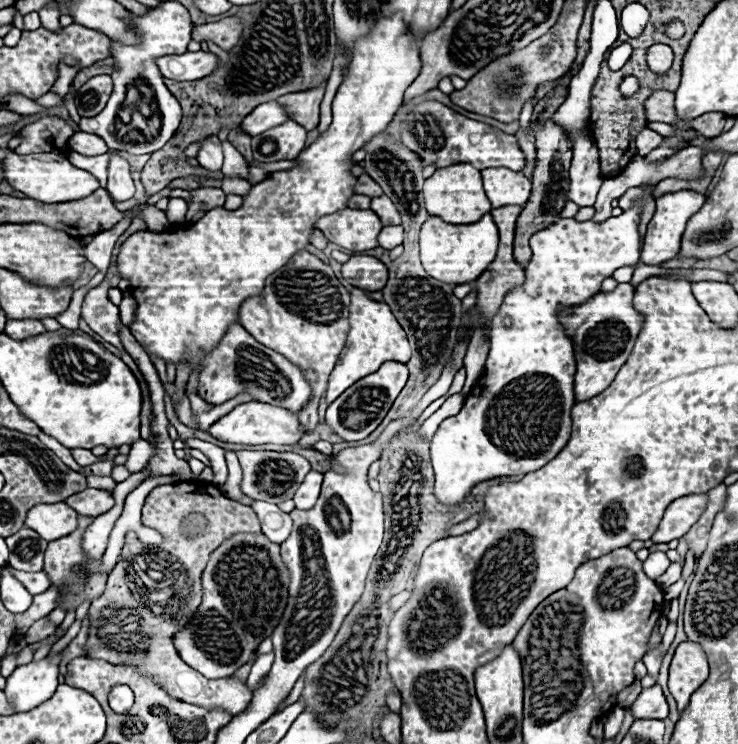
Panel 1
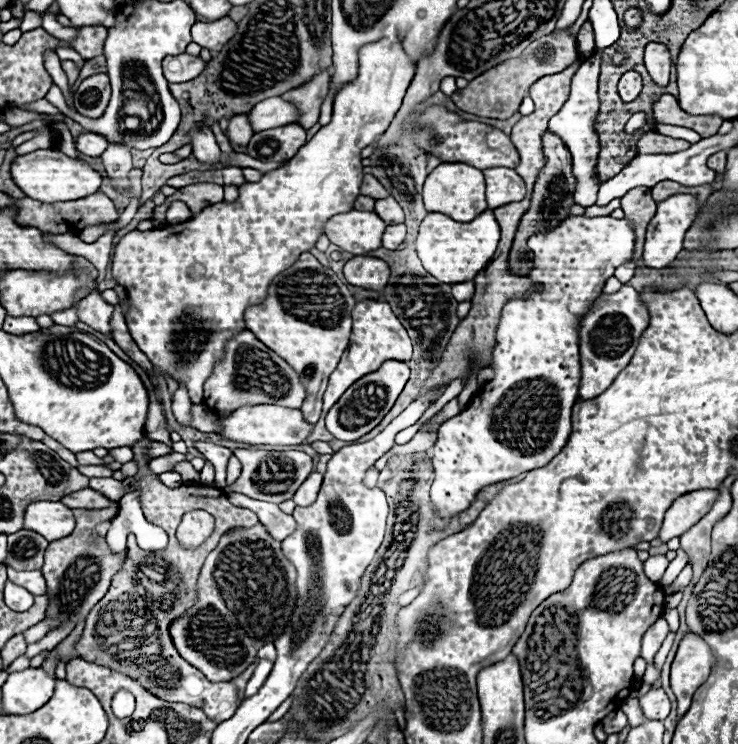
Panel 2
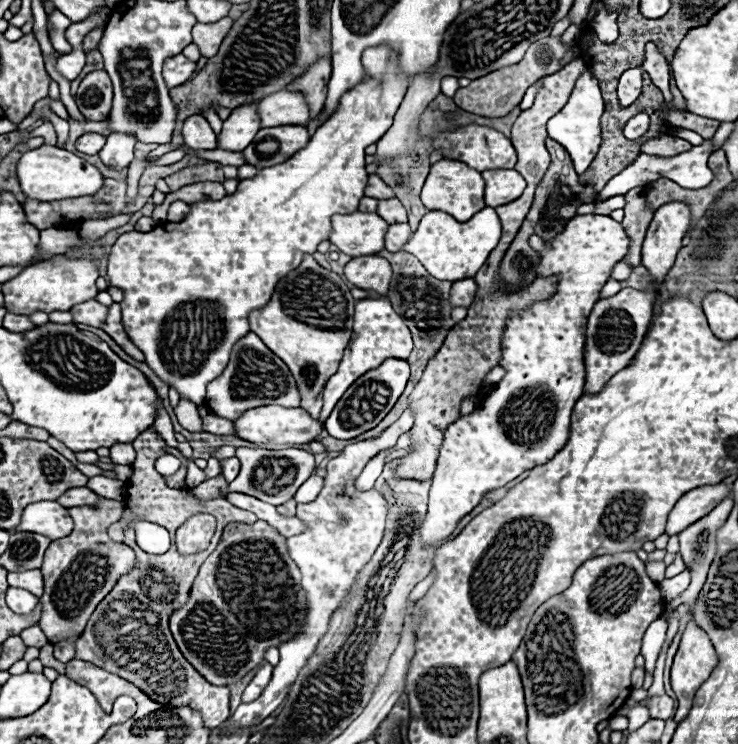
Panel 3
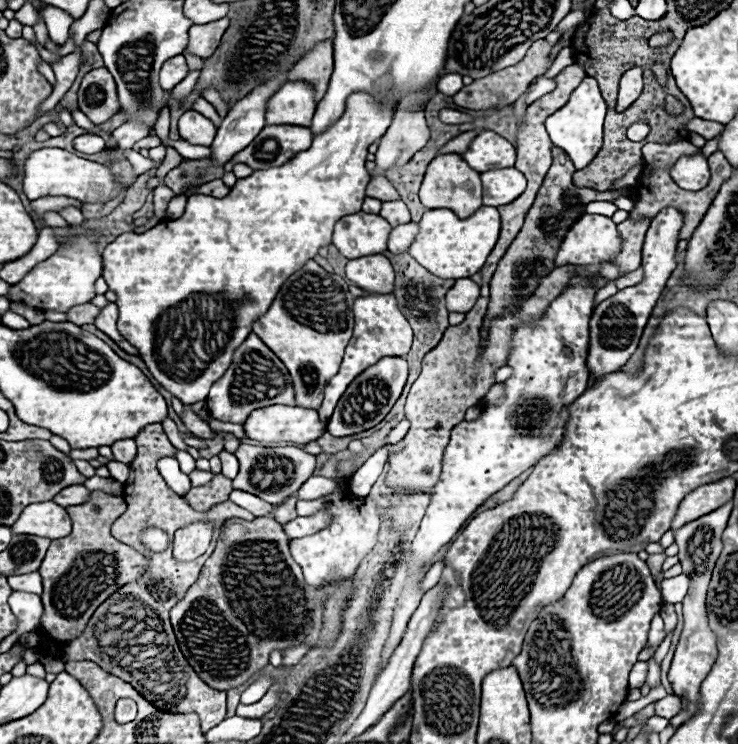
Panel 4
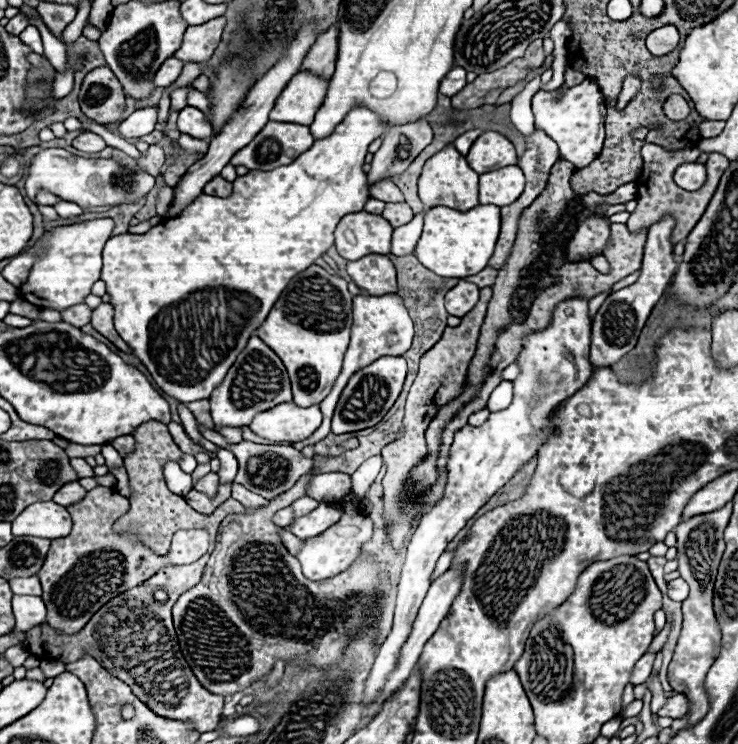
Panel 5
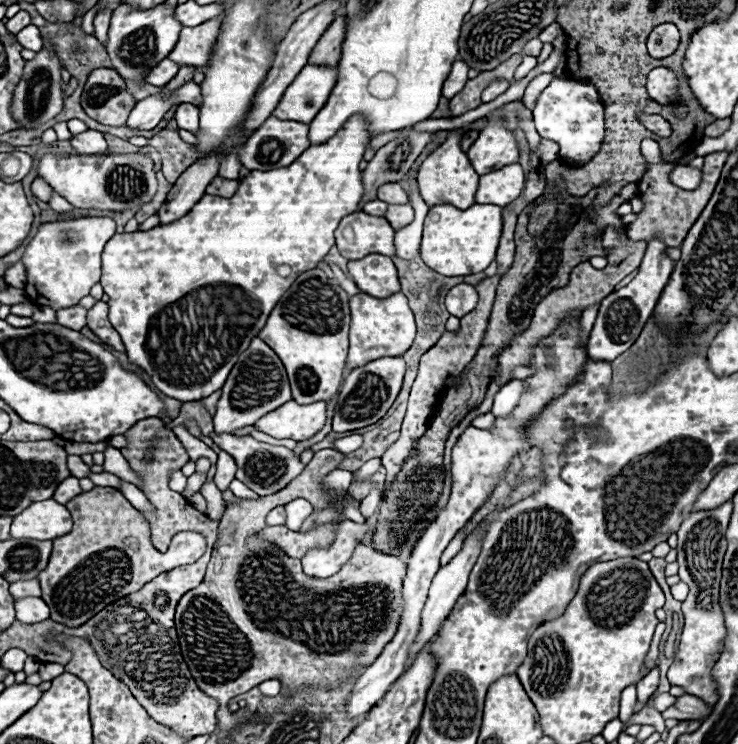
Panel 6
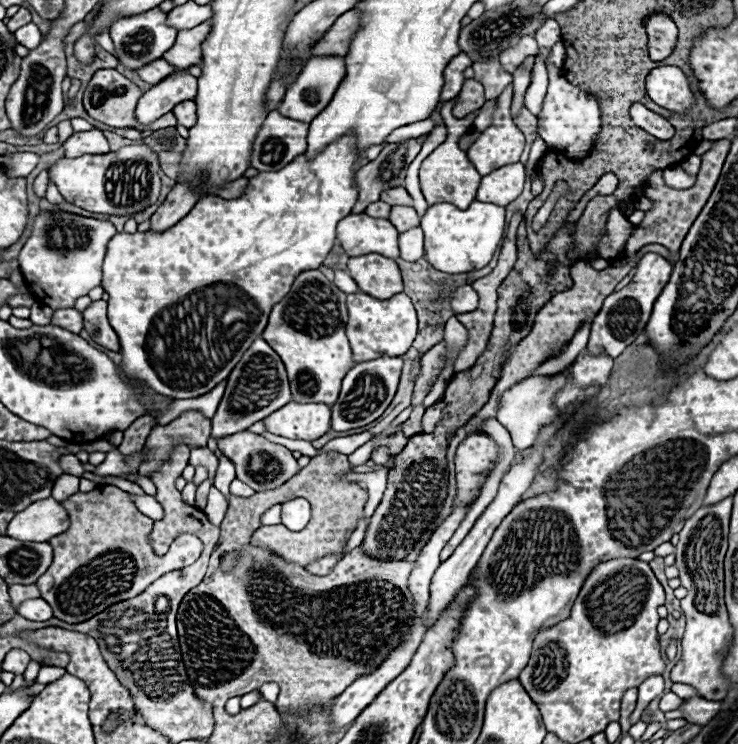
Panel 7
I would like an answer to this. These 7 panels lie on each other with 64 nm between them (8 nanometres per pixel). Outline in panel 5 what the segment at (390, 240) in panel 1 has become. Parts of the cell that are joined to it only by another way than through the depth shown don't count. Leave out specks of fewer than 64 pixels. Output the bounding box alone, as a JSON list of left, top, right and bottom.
[392,214,422,256]

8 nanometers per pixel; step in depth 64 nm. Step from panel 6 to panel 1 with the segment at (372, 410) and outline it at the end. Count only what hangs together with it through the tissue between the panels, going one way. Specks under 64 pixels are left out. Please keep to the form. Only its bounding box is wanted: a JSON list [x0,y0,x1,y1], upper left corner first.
[326,362,408,442]

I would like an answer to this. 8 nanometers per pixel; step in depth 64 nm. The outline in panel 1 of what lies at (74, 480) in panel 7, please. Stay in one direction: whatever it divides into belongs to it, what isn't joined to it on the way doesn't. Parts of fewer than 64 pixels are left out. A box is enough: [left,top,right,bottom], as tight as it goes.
[66,488,114,516]

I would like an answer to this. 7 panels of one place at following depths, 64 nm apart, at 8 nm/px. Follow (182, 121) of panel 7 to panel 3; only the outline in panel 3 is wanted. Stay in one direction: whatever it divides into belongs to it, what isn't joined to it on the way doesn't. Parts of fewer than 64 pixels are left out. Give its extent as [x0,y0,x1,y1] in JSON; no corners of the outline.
[182,116,216,150]

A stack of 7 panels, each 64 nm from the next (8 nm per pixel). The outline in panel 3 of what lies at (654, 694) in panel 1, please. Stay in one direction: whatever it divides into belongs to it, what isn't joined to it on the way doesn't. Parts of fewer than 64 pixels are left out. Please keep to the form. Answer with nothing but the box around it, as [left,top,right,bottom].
[646,694,674,720]

